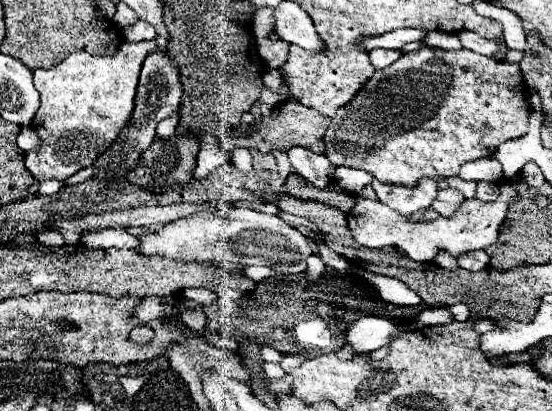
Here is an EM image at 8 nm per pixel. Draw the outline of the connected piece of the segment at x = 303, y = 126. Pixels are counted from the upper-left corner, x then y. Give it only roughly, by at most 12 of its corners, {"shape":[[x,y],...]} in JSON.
{"shape":[[297,100],[277,104],[257,128],[221,142],[263,154],[293,146],[325,152],[331,118]]}

